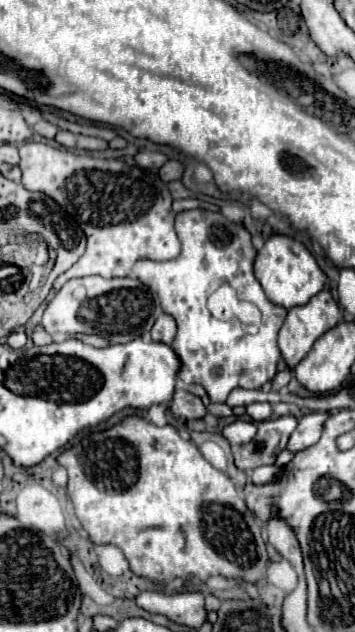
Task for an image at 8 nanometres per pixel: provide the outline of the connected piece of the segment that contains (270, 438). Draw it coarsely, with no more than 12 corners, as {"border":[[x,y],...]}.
{"border":[[296,417],[268,419],[234,449],[236,467],[272,465],[296,429]]}

